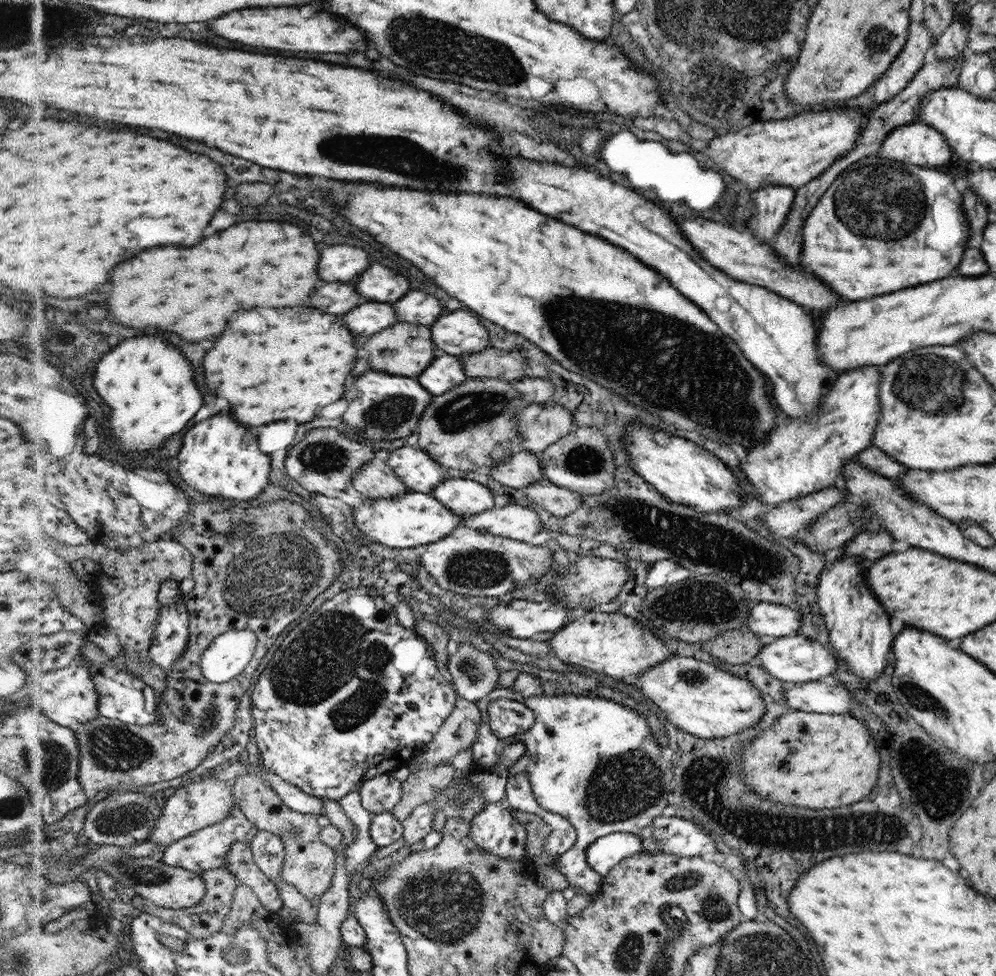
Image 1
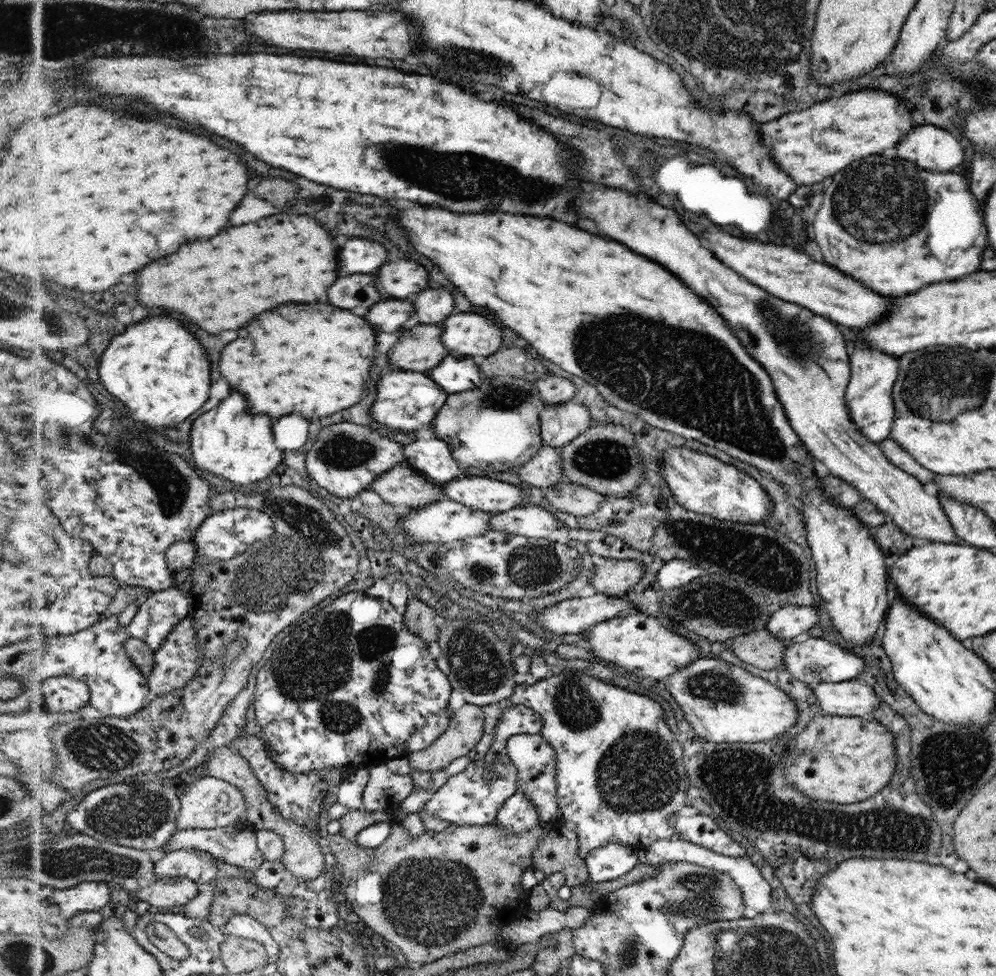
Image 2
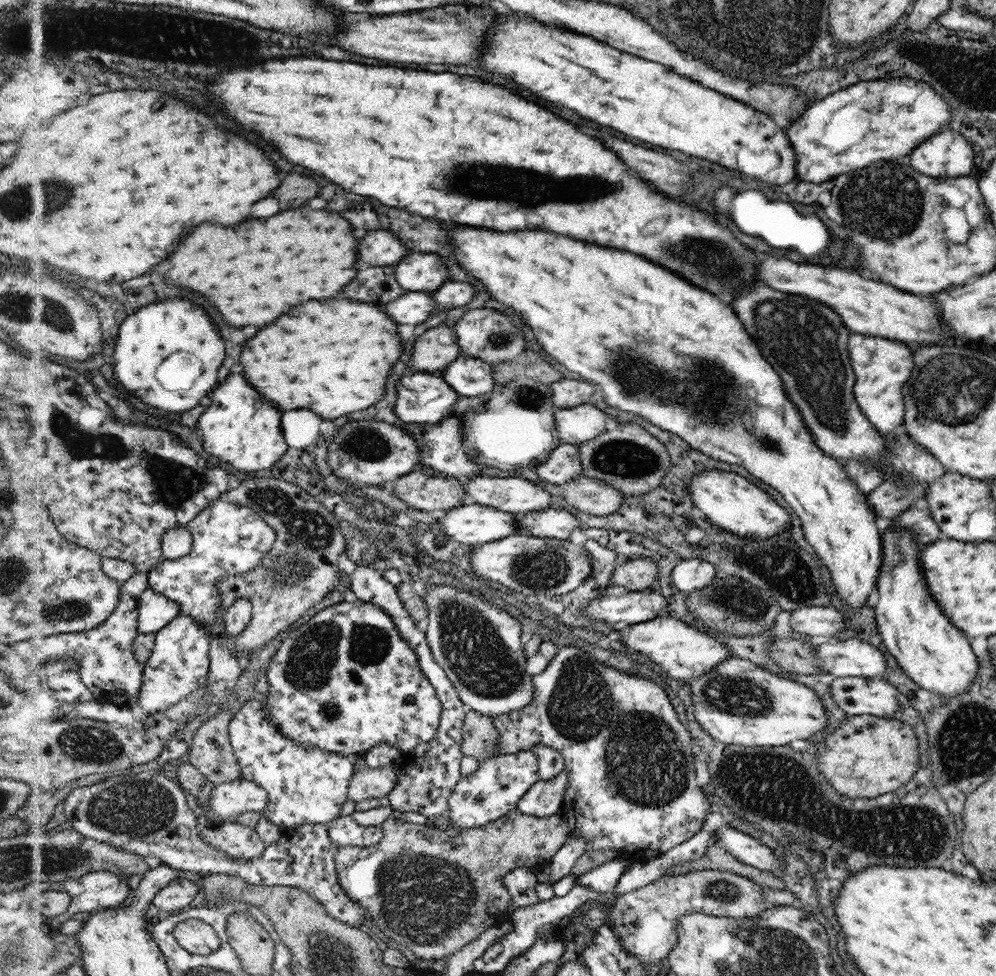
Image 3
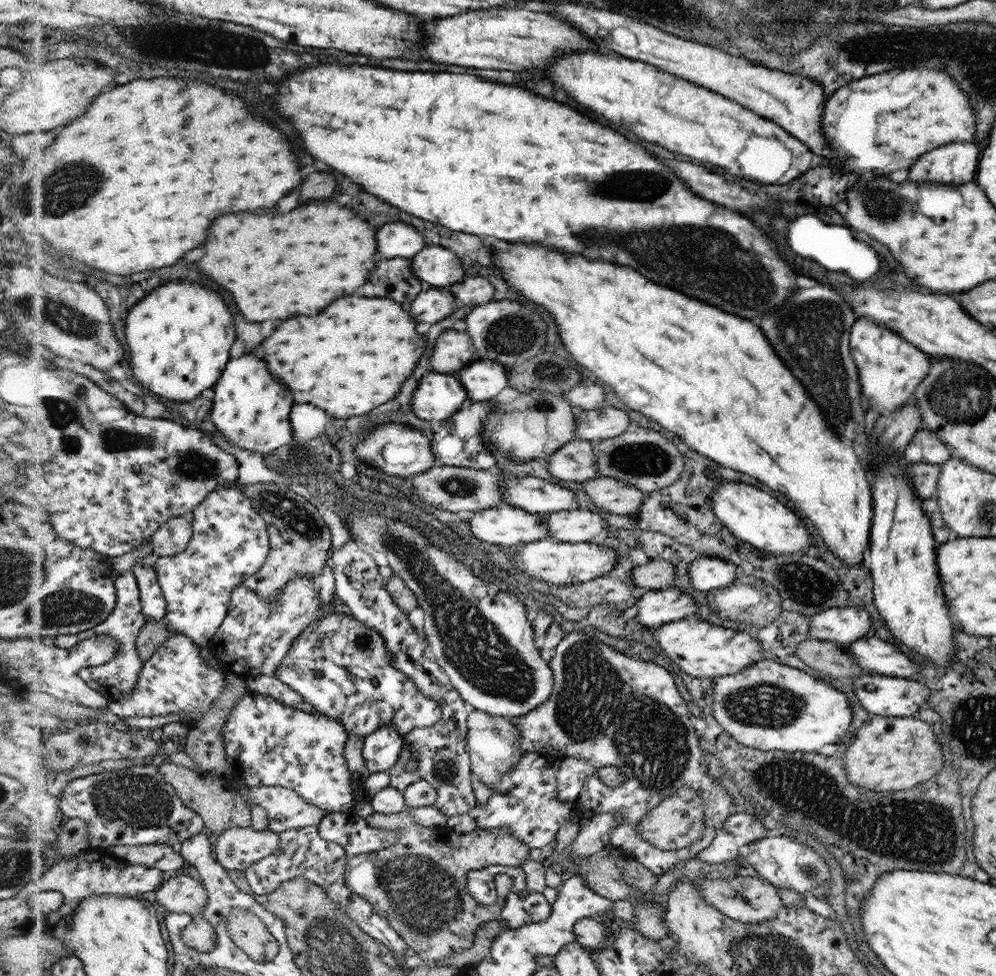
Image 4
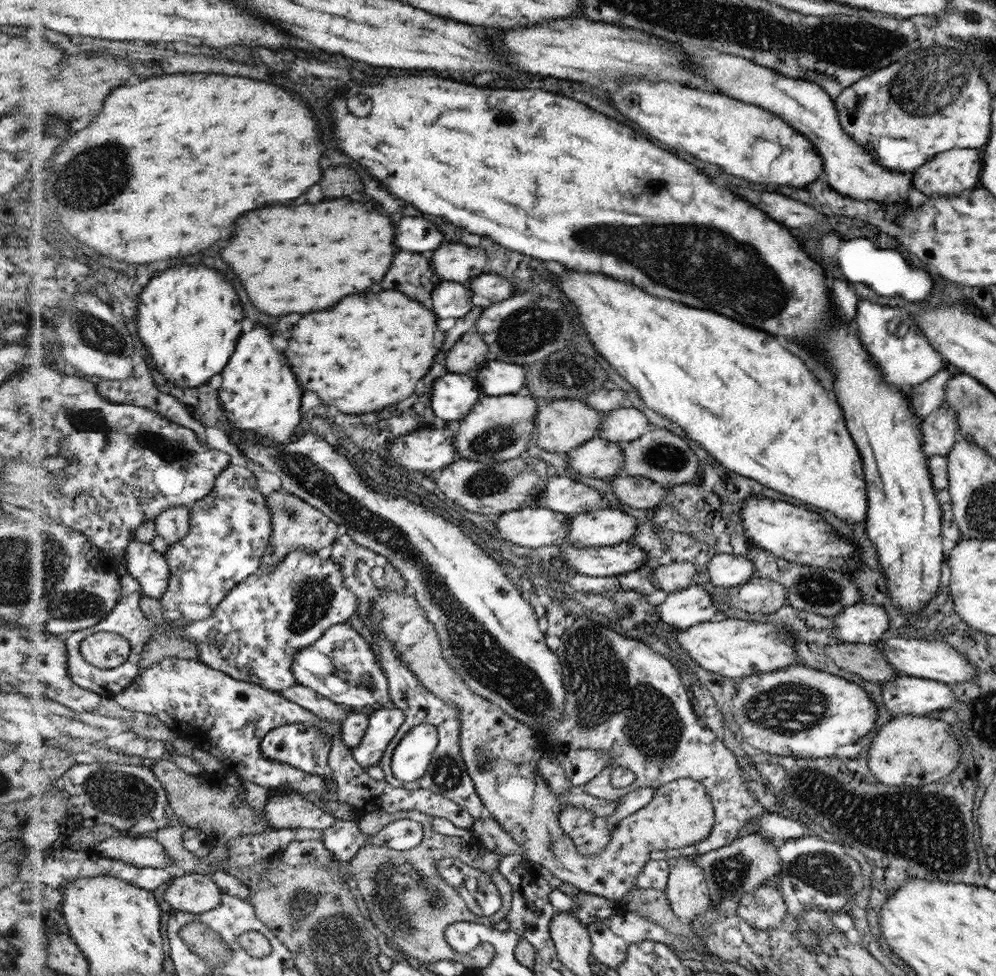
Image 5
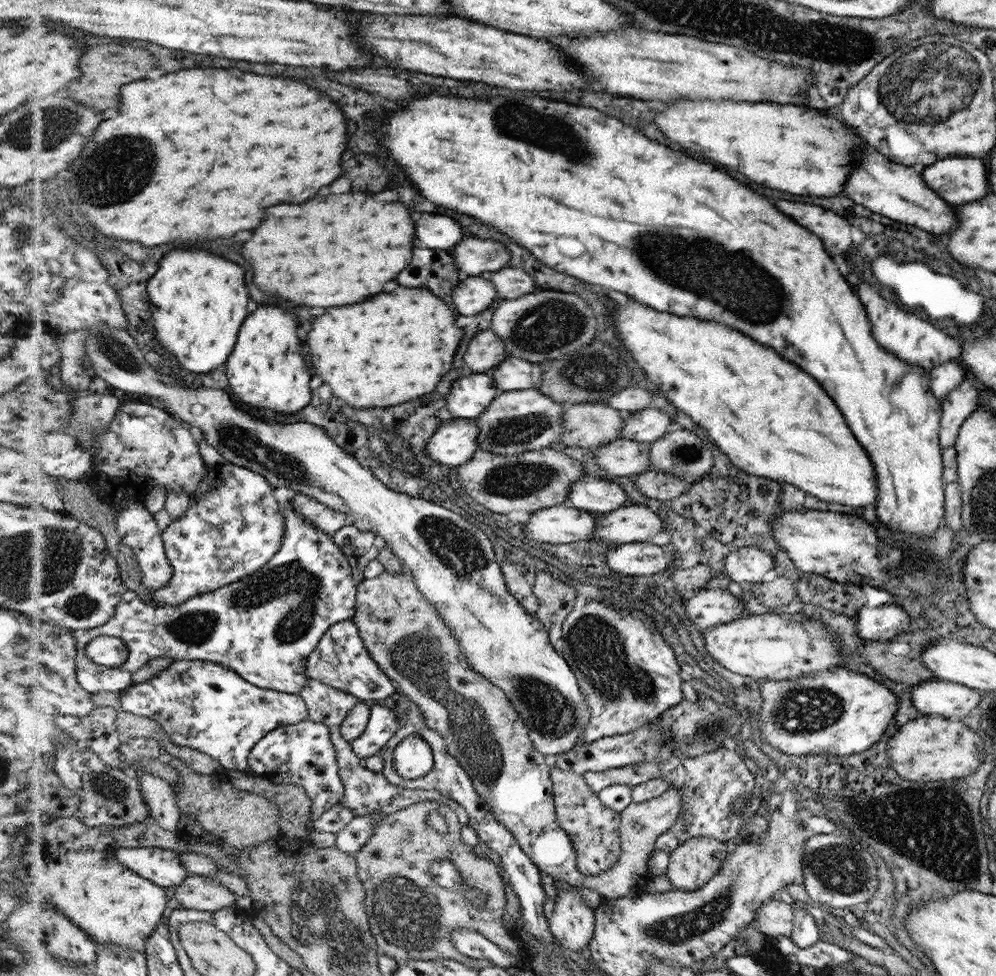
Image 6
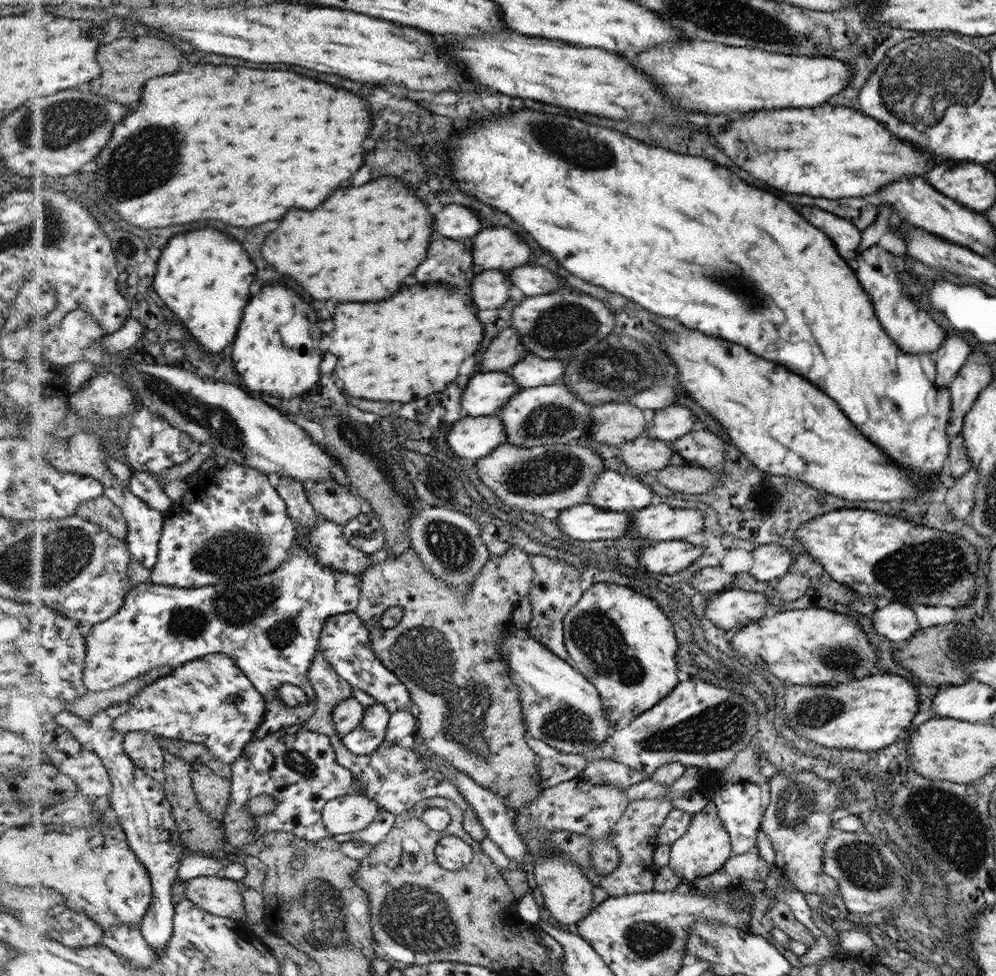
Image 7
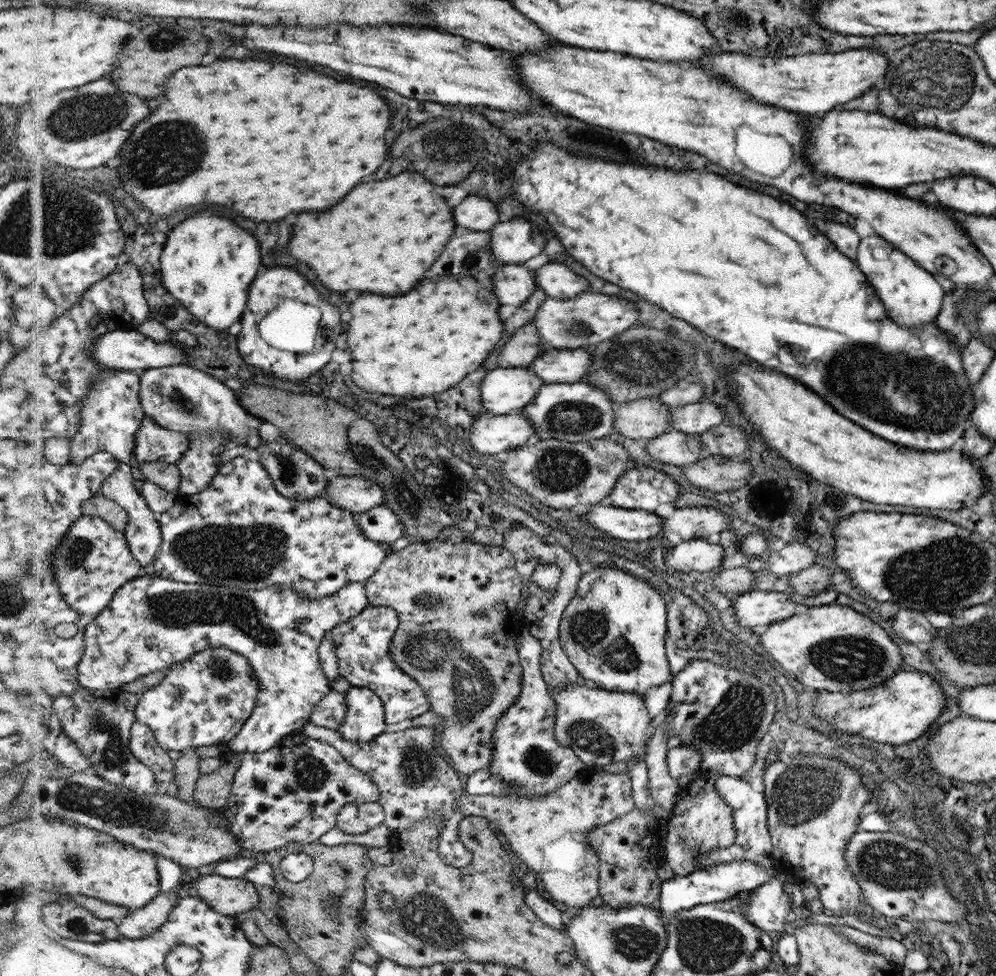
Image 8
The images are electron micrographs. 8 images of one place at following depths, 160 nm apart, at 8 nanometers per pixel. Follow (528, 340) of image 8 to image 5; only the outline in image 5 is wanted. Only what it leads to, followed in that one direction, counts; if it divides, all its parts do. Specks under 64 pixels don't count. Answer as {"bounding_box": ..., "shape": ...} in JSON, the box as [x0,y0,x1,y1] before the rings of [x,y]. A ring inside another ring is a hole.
{"bounding_box":[446,330,489,374],"shape":[[[475,330],[463,334],[446,354],[446,366],[450,373],[472,374],[478,370],[489,360],[488,345]]]}

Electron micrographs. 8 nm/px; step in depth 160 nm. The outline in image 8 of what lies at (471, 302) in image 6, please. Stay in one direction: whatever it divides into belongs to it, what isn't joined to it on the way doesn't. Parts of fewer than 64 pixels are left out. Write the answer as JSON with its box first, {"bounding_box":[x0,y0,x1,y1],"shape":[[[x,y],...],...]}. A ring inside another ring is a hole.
{"bounding_box":[488,264,538,306],"shape":[[[507,264],[499,268],[488,283],[502,306],[520,306],[538,288],[536,273],[536,269],[530,270],[523,264]]]}

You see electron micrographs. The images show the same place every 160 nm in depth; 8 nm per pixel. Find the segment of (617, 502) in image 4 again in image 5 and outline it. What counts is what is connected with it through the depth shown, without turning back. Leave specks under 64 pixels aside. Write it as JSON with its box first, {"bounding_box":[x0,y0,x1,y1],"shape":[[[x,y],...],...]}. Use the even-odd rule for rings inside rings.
{"bounding_box":[612,476,666,509],"shape":[[[616,476],[612,478],[614,496],[621,504],[651,509],[665,496],[666,489],[660,484],[654,484],[652,480],[642,476]]]}

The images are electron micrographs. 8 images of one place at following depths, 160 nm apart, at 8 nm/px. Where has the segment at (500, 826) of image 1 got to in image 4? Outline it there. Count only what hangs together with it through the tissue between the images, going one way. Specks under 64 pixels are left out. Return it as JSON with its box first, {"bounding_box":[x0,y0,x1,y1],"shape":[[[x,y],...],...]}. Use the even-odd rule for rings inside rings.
{"bounding_box":[557,757,596,801],"shape":[[[566,757],[558,768],[557,795],[559,801],[574,801],[582,792],[588,777],[596,772],[590,761]]]}

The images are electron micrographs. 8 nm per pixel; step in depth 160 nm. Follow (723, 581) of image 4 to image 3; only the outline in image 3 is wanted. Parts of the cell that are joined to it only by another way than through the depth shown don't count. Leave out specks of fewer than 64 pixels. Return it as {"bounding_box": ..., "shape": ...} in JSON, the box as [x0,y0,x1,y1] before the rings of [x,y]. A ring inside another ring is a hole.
{"bounding_box":[672,558,716,592],"shape":[[[698,558],[682,560],[672,570],[672,580],[674,580],[676,588],[680,588],[684,592],[704,588],[706,584],[710,584],[710,580],[714,580],[714,576],[716,576],[714,564],[702,562]]]}

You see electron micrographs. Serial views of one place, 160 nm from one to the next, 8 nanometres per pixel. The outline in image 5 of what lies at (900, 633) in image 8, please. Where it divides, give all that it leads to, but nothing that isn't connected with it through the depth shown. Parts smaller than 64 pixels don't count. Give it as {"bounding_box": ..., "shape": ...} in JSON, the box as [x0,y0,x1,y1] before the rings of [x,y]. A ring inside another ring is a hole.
{"bounding_box":[834,604,889,644],"shape":[[[853,604],[834,620],[835,638],[844,643],[876,644],[889,635],[888,614],[882,605]]]}

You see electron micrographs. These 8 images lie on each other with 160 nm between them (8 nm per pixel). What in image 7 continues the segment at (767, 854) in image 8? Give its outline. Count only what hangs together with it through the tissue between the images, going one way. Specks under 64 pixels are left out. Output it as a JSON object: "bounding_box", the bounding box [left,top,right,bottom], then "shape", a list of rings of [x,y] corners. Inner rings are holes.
{"bounding_box":[712,775,763,855],"shape":[[[721,775],[713,782],[712,801],[719,809],[719,818],[731,835],[731,848],[734,855],[746,854],[757,846],[758,834],[762,832],[763,820],[762,792],[760,786],[752,783],[730,783]]]}

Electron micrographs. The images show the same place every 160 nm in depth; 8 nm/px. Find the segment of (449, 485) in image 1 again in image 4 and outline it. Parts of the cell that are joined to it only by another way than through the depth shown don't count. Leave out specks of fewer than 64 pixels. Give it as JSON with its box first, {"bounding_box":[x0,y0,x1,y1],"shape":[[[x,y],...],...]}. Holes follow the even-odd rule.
{"bounding_box":[502,476,579,516],"shape":[[[534,476],[504,479],[502,492],[504,504],[539,516],[579,508],[576,494],[570,488]]]}

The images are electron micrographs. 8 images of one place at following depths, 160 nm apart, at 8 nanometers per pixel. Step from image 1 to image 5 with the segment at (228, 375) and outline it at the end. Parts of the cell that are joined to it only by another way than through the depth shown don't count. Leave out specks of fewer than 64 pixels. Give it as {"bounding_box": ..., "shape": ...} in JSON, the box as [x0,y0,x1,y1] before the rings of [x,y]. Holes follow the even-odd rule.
{"bounding_box":[284,292,444,414],"shape":[[[366,292],[366,294],[352,294],[348,298],[344,298],[344,302],[340,302],[340,306],[336,306],[336,310],[324,310],[324,312],[312,312],[312,314],[306,314],[296,326],[294,326],[294,332],[292,332],[292,338],[288,342],[288,352],[284,350],[284,354],[288,354],[288,362],[292,362],[292,370],[296,370],[296,374],[300,374],[300,382],[304,382],[304,390],[314,390],[326,404],[334,404],[338,406],[340,412],[346,412],[346,414],[366,414],[366,412],[374,412],[374,410],[380,410],[380,408],[386,408],[390,404],[396,404],[396,402],[402,402],[406,400],[414,388],[416,388],[416,382],[422,380],[430,366],[434,364],[434,356],[438,356],[438,352],[442,350],[442,344],[444,344],[444,332],[440,330],[434,330],[434,324],[436,324],[436,316],[432,310],[424,308],[420,302],[408,298],[406,294],[400,294],[400,292],[380,292],[380,294],[374,294],[374,292]]]}

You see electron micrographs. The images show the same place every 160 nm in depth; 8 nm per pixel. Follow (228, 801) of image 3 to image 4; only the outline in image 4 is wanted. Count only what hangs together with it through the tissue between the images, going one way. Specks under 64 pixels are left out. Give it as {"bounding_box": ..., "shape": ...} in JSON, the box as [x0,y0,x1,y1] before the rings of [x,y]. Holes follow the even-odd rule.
{"bounding_box":[244,786,325,830],"shape":[[[251,786],[244,790],[250,806],[262,805],[270,815],[270,829],[282,830],[318,825],[325,817],[325,810],[307,803],[296,791],[281,786]]]}

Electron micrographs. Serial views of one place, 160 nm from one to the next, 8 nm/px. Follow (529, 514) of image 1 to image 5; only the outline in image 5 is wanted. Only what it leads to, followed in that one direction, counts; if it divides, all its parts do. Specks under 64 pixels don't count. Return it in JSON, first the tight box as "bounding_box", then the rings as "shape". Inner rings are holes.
{"bounding_box":[567,507,639,547],"shape":[[[605,507],[580,515],[572,515],[567,538],[573,538],[592,547],[628,543],[635,535],[639,523],[636,518],[622,511]]]}

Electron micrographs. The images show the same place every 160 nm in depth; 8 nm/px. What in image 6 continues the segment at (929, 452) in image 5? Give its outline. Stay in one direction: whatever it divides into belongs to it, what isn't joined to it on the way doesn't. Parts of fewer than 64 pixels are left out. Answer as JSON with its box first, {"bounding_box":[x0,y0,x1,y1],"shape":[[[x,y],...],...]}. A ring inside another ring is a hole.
{"bounding_box":[939,375,980,448],"shape":[[[966,375],[964,380],[942,400],[943,416],[939,430],[942,448],[955,444],[959,428],[966,417],[979,408],[980,386],[974,378]]]}

